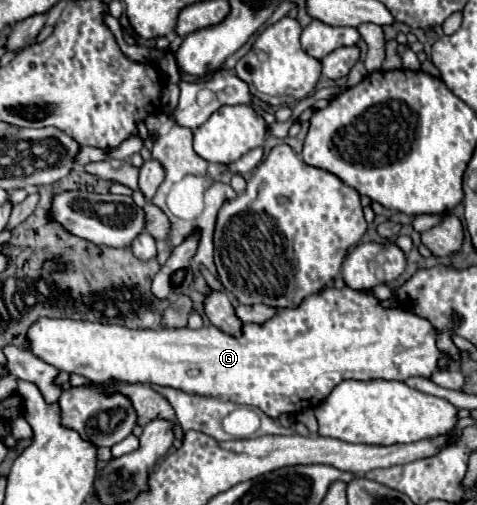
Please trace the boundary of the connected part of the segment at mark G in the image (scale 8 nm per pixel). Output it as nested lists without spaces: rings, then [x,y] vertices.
[[[347,286],[341,290],[335,288],[325,288],[321,290],[321,294],[313,294],[309,298],[305,298],[305,302],[297,308],[297,310],[281,310],[277,312],[273,318],[265,320],[263,324],[249,324],[241,328],[239,336],[231,336],[227,332],[223,332],[217,326],[203,326],[199,330],[191,330],[191,328],[161,328],[161,330],[129,330],[125,326],[109,326],[109,324],[99,324],[99,322],[73,322],[69,318],[59,318],[59,320],[51,320],[51,318],[41,318],[41,322],[35,322],[29,328],[29,342],[31,342],[31,352],[45,360],[47,364],[55,366],[57,370],[69,372],[69,374],[79,374],[85,376],[91,382],[117,382],[117,384],[157,384],[157,386],[169,386],[187,394],[199,394],[199,396],[209,396],[209,398],[223,398],[235,404],[245,404],[245,406],[253,406],[263,410],[269,418],[277,420],[281,414],[289,414],[295,416],[297,410],[307,410],[307,408],[315,408],[317,404],[321,404],[337,384],[345,382],[345,380],[363,380],[363,382],[371,382],[371,380],[407,380],[411,376],[423,376],[423,378],[431,378],[433,372],[439,370],[447,370],[439,364],[441,356],[445,356],[439,348],[437,348],[437,330],[431,326],[431,322],[415,312],[409,310],[401,310],[401,308],[385,308],[381,304],[379,298],[367,294],[367,292],[357,292],[357,290],[349,290]]]

